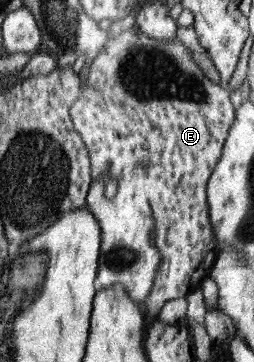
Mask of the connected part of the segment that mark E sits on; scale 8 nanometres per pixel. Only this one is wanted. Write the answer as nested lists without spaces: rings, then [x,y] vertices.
[[[131,29],[108,39],[90,66],[87,88],[81,88],[81,94],[71,105],[72,125],[88,151],[91,181],[118,177],[138,165],[144,165],[148,171],[147,194],[155,219],[154,249],[160,251],[160,266],[152,291],[142,304],[145,314],[148,311],[150,315],[158,315],[167,301],[183,298],[196,290],[215,264],[217,239],[210,221],[206,184],[220,160],[236,114],[228,90],[206,77],[180,40],[172,38],[161,42],[144,33],[135,34]]]

